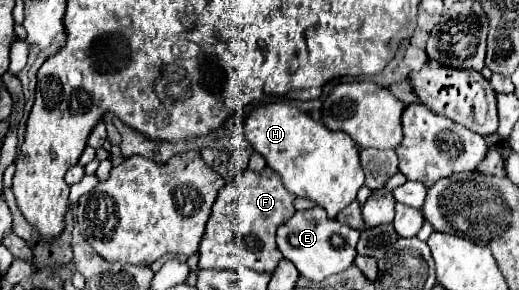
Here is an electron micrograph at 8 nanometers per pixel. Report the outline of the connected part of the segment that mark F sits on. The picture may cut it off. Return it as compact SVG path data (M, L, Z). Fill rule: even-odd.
M264 167L260 173L244 169L236 179L228 181L218 193L212 207L212 215L206 223L206 231L200 243L200 269L256 269L272 273L282 261L282 253L276 245L276 229L288 221L296 209L294 199L284 183L272 169Z

